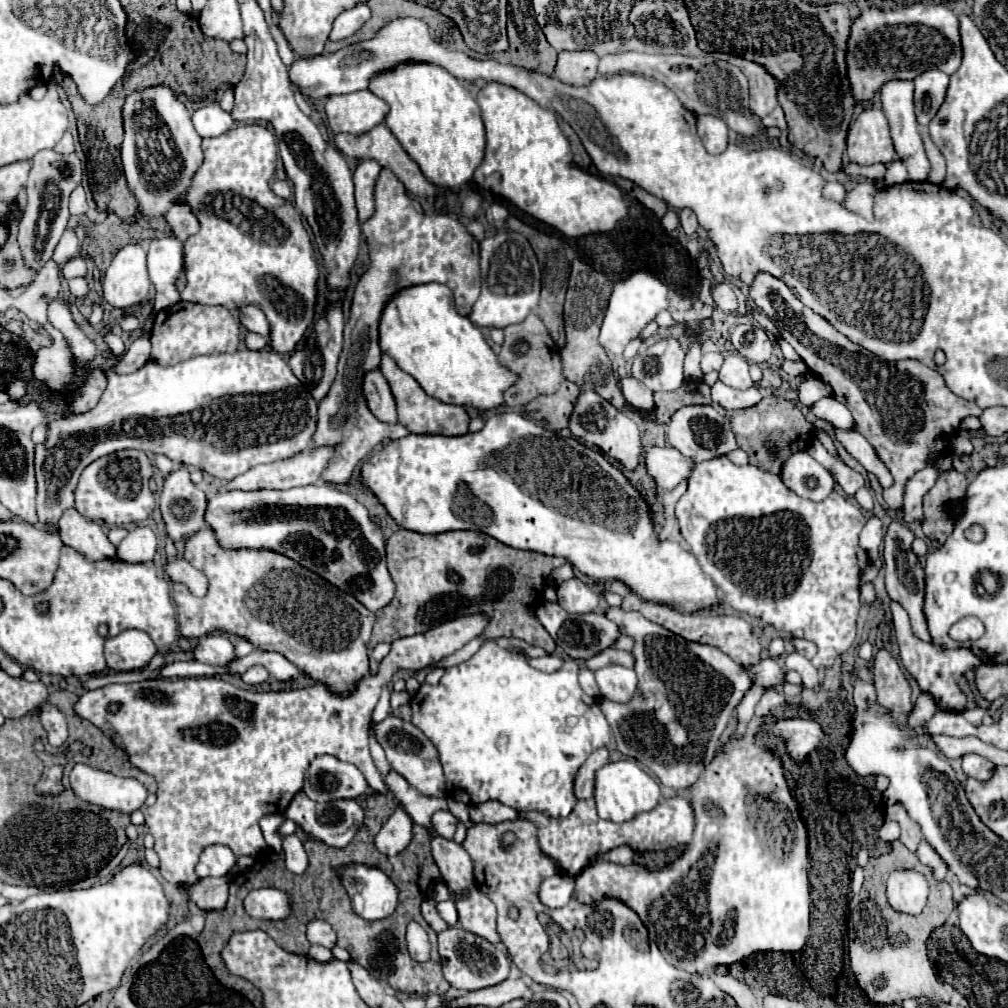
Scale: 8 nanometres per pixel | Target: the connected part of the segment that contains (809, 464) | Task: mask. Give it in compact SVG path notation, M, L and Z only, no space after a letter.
M805 450L795 452L785 460L779 476L795 494L815 502L827 498L835 486L833 476Z

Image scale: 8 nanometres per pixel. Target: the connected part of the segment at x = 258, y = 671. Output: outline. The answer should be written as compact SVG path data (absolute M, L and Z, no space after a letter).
M253 666L253 668L247 670L241 678L243 678L243 682L249 684L249 686L259 686L259 684L267 682L269 674L267 674L267 670L263 670L263 666Z

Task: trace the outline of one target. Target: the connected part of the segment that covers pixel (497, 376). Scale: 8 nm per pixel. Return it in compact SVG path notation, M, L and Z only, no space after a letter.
M423 284L401 290L383 310L379 322L381 352L389 354L401 370L411 374L421 388L445 402L493 410L503 404L503 394L519 382L519 376L499 364L481 330L457 314L451 290L443 284Z

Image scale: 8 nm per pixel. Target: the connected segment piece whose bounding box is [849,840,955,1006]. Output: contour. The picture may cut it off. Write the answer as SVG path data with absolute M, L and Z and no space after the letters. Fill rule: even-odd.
M899 840L891 842L893 850L889 854L883 854L879 858L869 858L865 866L865 882L861 892L851 900L849 910L849 956L851 956L851 968L855 972L857 984L867 994L867 998L873 1004L899 1004L909 998L929 998L935 1002L949 1002L955 988L947 986L937 980L935 970L931 970L931 962L927 958L925 942L931 936L931 932L939 926L943 926L949 918L949 914L955 910L951 886L947 882L941 882L933 878L933 870L929 866L923 866L917 856L903 846ZM895 870L919 870L929 880L931 890L935 890L935 898L929 898L925 906L925 914L909 916L895 912L885 896L885 882L891 872Z

